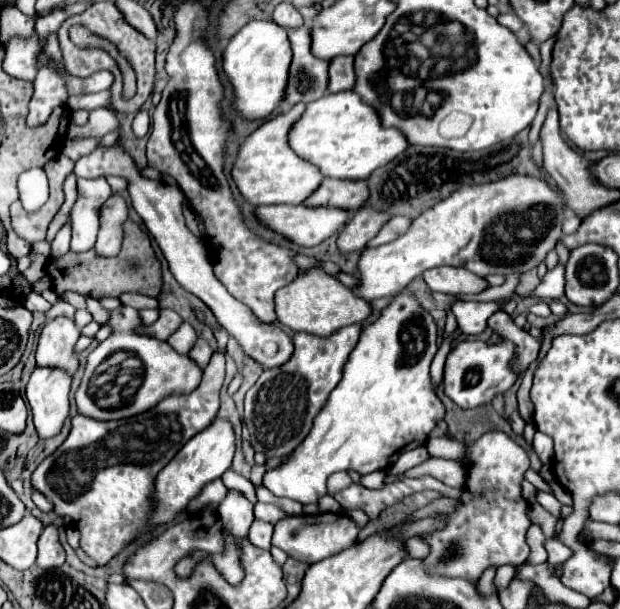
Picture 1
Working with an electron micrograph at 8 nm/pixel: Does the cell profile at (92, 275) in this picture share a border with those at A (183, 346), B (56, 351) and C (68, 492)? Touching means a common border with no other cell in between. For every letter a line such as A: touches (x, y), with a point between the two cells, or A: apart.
A: apart
B: apart
C: apart

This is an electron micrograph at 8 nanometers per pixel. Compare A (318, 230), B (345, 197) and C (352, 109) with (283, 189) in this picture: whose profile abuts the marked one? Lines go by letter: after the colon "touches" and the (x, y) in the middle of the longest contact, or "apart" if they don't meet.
A: touches (280, 204)
B: touches (314, 190)
C: touches (300, 154)

